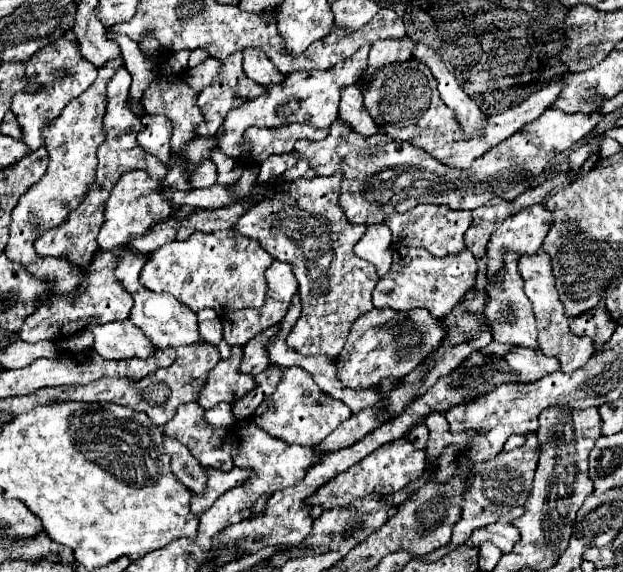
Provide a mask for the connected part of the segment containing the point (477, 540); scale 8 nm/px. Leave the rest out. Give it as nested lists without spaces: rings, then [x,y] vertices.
[[[521,506],[509,510],[505,516],[499,518],[499,522],[493,522],[493,524],[473,532],[473,536],[469,538],[467,546],[477,548],[483,542],[493,542],[493,544],[497,544],[501,548],[501,552],[513,550],[513,546],[519,542],[519,530],[515,526],[509,526],[509,522],[511,522],[511,518],[517,518],[521,514],[523,514]]]

